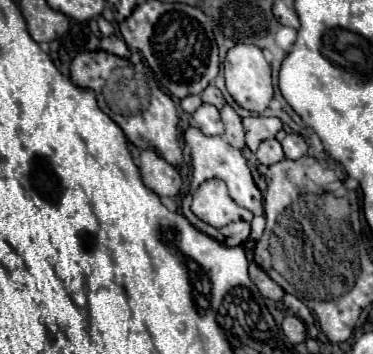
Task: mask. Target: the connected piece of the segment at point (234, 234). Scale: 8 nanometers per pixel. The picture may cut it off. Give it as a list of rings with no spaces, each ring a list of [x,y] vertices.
[[[184,214],[200,232],[216,238],[220,244],[226,244],[226,246],[240,246],[242,242],[248,240],[250,236],[250,224],[248,222],[234,222],[234,224],[228,224],[224,228],[212,228],[208,224],[204,224],[200,218],[196,218],[194,214]]]

